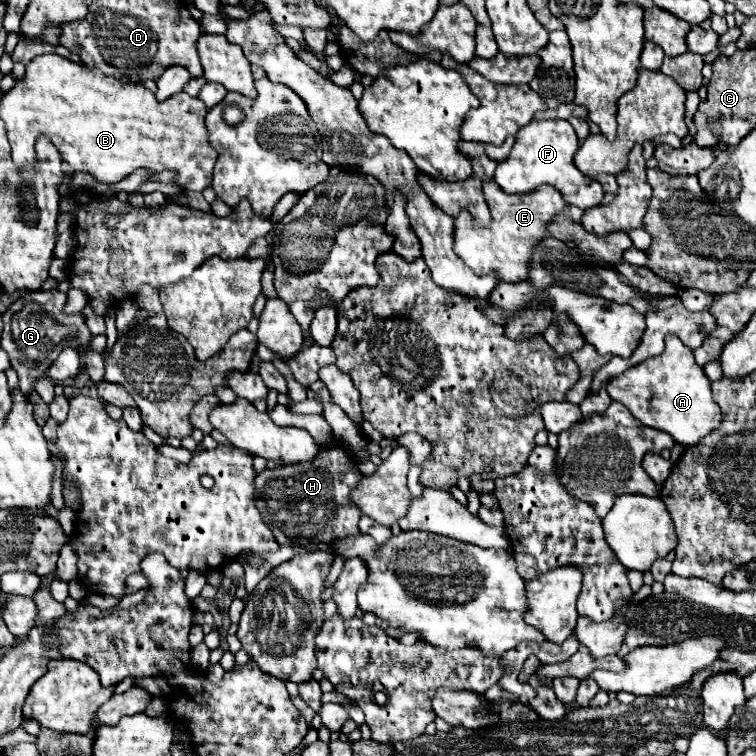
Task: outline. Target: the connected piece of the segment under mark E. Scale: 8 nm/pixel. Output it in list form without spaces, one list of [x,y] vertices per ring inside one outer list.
[[[494,181],[484,183],[484,199],[494,221],[488,227],[478,227],[466,211],[460,213],[454,221],[456,255],[480,277],[484,273],[496,273],[498,281],[522,283],[528,279],[528,269],[532,269],[532,253],[536,245],[540,245],[540,241],[548,235],[552,219],[560,213],[560,209],[568,207],[568,203],[560,197],[558,189],[552,189],[550,185],[540,185],[540,189],[536,189],[536,193],[528,193],[528,197],[512,197]]]

